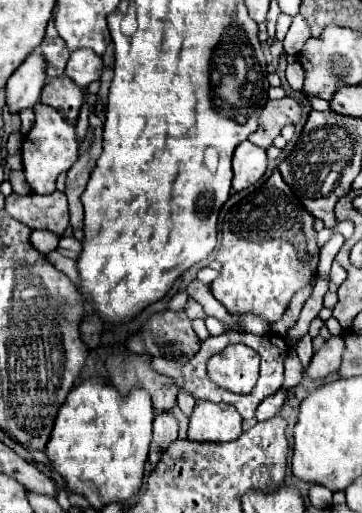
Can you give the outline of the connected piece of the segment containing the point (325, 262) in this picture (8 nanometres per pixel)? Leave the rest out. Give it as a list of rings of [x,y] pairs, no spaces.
[[[336,224],[330,228],[332,230],[332,236],[330,240],[320,248],[320,264],[318,264],[318,274],[320,276],[326,276],[330,272],[330,264],[332,260],[336,258],[336,252],[342,248],[344,244],[344,236],[336,230]]]

